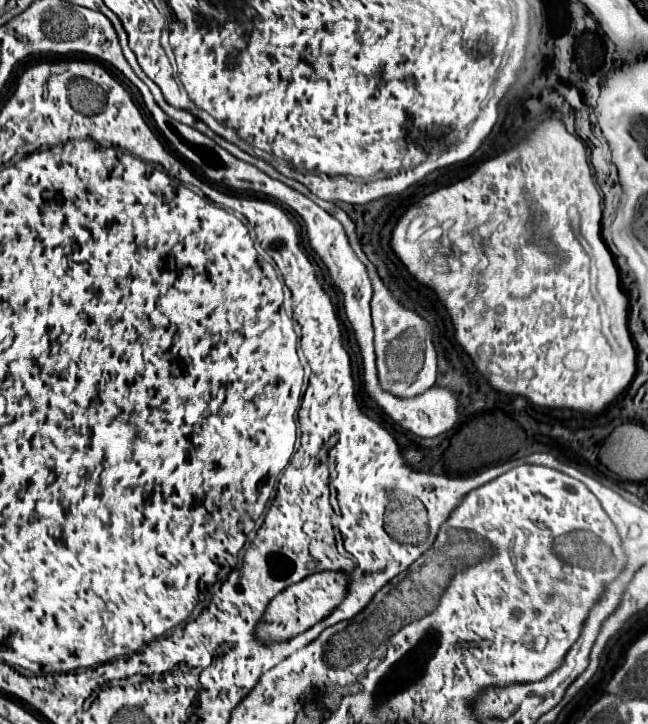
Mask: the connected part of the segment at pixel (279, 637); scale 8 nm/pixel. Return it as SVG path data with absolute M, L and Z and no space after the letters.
M329 570L315 572L303 578L301 582L291 584L269 602L269 608L265 610L261 622L257 624L257 632L255 632L257 640L263 640L265 644L283 642L305 632L309 626L329 616L343 602L347 588L349 588L349 576L345 572L329 572Z

